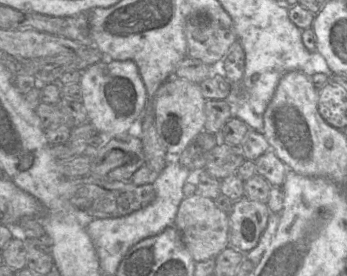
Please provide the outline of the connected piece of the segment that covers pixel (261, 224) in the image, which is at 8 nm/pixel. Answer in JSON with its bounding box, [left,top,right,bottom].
[228,196,271,253]

